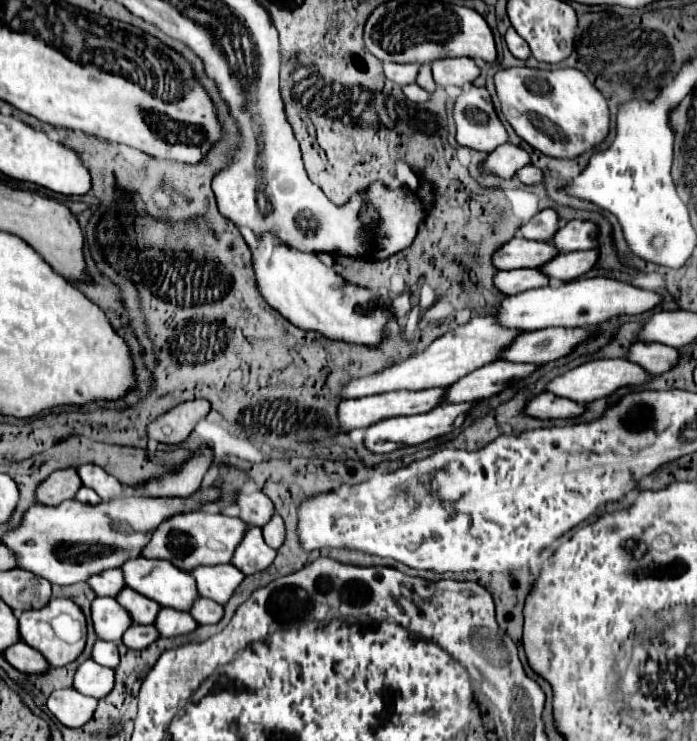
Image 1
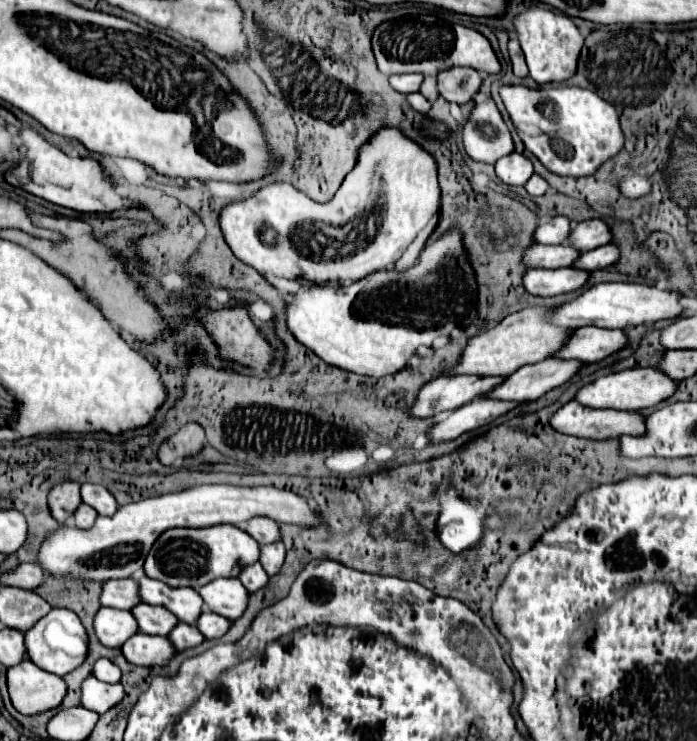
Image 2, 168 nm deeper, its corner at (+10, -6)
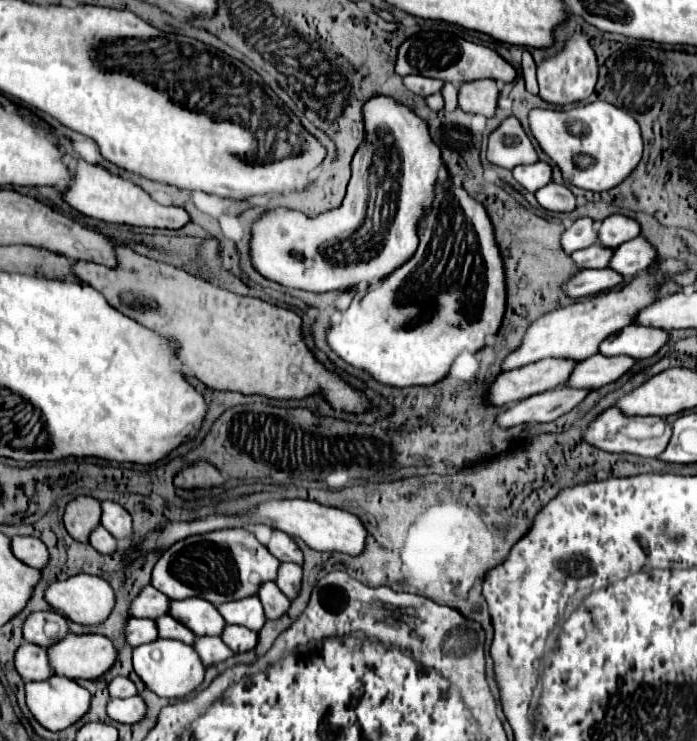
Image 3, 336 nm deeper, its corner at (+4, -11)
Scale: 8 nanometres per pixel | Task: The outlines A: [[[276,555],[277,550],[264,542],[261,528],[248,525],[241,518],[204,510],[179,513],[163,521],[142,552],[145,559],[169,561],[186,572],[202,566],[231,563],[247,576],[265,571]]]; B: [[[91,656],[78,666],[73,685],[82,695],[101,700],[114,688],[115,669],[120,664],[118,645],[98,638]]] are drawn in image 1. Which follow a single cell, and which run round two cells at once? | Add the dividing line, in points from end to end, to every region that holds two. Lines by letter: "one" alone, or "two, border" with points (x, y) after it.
A: two, border (251, 526), (235, 548), (231, 562)
B: two, border (90, 658), (102, 665), (114, 670)

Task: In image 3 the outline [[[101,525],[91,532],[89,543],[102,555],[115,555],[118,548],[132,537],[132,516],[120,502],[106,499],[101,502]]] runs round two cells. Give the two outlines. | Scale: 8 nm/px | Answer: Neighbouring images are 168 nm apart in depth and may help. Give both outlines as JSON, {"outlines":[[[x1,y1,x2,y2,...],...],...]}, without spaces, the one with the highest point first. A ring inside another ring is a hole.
{"outlines":[[[106,499,101,502,102,516,101,526,104,526,120,545,124,544,123,540,128,542,132,537,132,516,126,511,120,502]],[[101,525,97,526,95,530,91,532,89,543,94,550,102,555,118,554,118,552,120,552,118,548,121,548,116,538]]]}

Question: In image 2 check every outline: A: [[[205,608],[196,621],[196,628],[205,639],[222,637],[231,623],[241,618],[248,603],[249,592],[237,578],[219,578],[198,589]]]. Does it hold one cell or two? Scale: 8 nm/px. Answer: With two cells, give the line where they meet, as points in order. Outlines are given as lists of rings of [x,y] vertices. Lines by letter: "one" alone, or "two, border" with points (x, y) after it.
A: two, border (205, 608), (221, 614), (232, 621)

